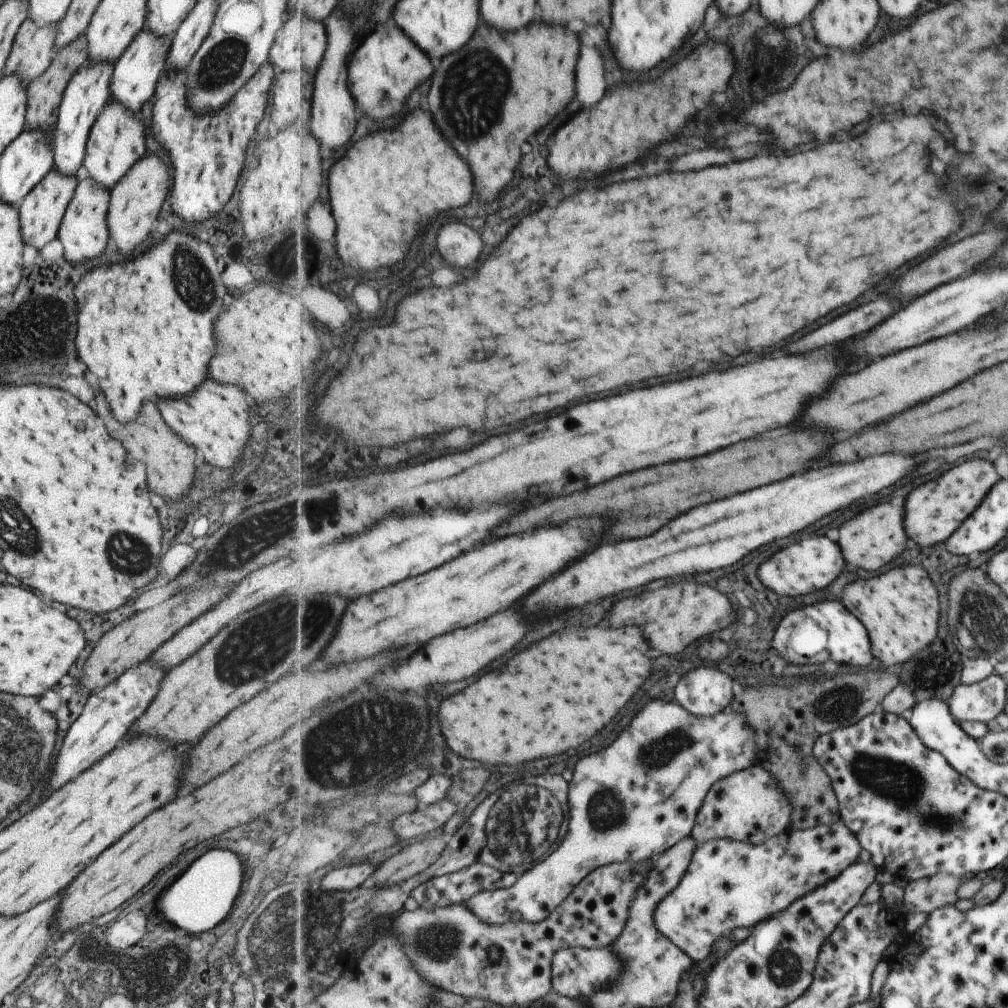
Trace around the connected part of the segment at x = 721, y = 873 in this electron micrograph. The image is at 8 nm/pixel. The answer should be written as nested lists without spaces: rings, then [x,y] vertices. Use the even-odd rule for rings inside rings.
[[[842,820],[814,829],[793,829],[763,844],[721,839],[699,844],[681,884],[655,911],[658,929],[695,962],[710,957],[714,944],[735,929],[750,929],[787,910],[795,901],[837,878],[860,860],[862,842]]]

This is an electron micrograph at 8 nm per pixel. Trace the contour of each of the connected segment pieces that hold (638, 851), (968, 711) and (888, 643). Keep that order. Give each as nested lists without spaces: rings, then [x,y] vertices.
[[[672,698],[651,702],[609,748],[587,756],[577,764],[575,778],[569,782],[569,832],[561,841],[559,850],[533,870],[520,875],[513,888],[485,891],[465,903],[482,921],[492,925],[511,921],[540,923],[565,902],[586,876],[605,864],[656,860],[666,850],[691,836],[706,796],[719,781],[758,763],[757,734],[752,726],[747,725],[745,717],[730,708],[715,716],[700,717]]]
[[[993,673],[970,685],[960,683],[947,701],[959,723],[986,723],[1003,712],[1006,688],[1007,684]]]
[[[911,564],[905,568],[893,568],[869,580],[857,580],[845,586],[843,602],[867,626],[873,642],[873,654],[886,667],[911,660],[917,652],[935,642],[939,634],[939,592],[923,566]]]

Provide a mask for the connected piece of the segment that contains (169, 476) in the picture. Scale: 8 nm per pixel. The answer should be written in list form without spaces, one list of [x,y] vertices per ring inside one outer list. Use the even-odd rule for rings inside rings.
[[[101,392],[95,394],[95,410],[97,410],[99,418],[103,420],[109,436],[129,436],[129,438],[123,440],[123,448],[127,452],[127,458],[131,456],[131,460],[137,460],[137,462],[143,464],[145,474],[147,474],[149,490],[153,490],[153,492],[169,498],[169,500],[181,498],[187,492],[189,482],[193,478],[195,450],[191,446],[187,446],[180,436],[175,434],[161,420],[153,402],[142,402],[142,404],[139,416],[135,416],[135,420],[131,420],[127,424],[119,424],[119,422],[113,420],[103,394]]]

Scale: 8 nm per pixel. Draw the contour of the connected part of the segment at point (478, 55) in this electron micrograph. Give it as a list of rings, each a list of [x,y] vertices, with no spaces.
[[[485,22],[483,26],[479,26],[479,34],[475,34],[475,38],[471,38],[471,42],[467,46],[463,46],[463,50],[455,52],[455,54],[449,54],[447,58],[443,58],[435,78],[433,78],[433,86],[431,86],[431,94],[429,94],[429,104],[431,104],[431,110],[435,114],[435,120],[437,124],[441,126],[445,138],[457,148],[457,152],[469,160],[469,164],[473,166],[475,170],[475,184],[477,184],[477,190],[481,192],[479,198],[482,202],[485,200],[495,200],[497,196],[503,194],[503,188],[513,180],[515,176],[515,168],[517,164],[519,166],[519,160],[521,160],[521,144],[527,142],[527,138],[539,130],[543,130],[563,108],[567,108],[567,104],[575,98],[575,68],[577,68],[577,60],[579,60],[579,38],[577,34],[573,34],[569,28],[565,26],[551,26],[551,24],[535,24],[535,26],[527,26],[527,30],[519,30],[519,34],[509,34],[509,40],[503,36],[503,32],[495,30],[495,28],[489,28]]]

